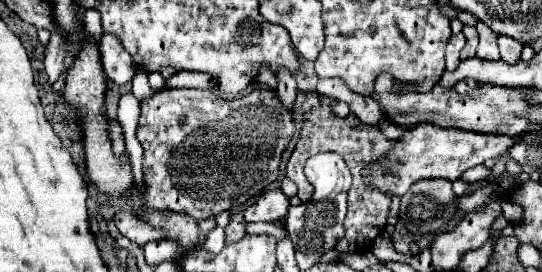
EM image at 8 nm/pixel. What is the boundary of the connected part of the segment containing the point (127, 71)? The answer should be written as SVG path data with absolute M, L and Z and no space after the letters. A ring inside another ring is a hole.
M103 32L99 50L101 50L101 64L103 64L107 78L115 84L131 82L137 70L135 62L131 60L131 54L123 48L123 44L119 44L115 36L111 36L111 32Z

